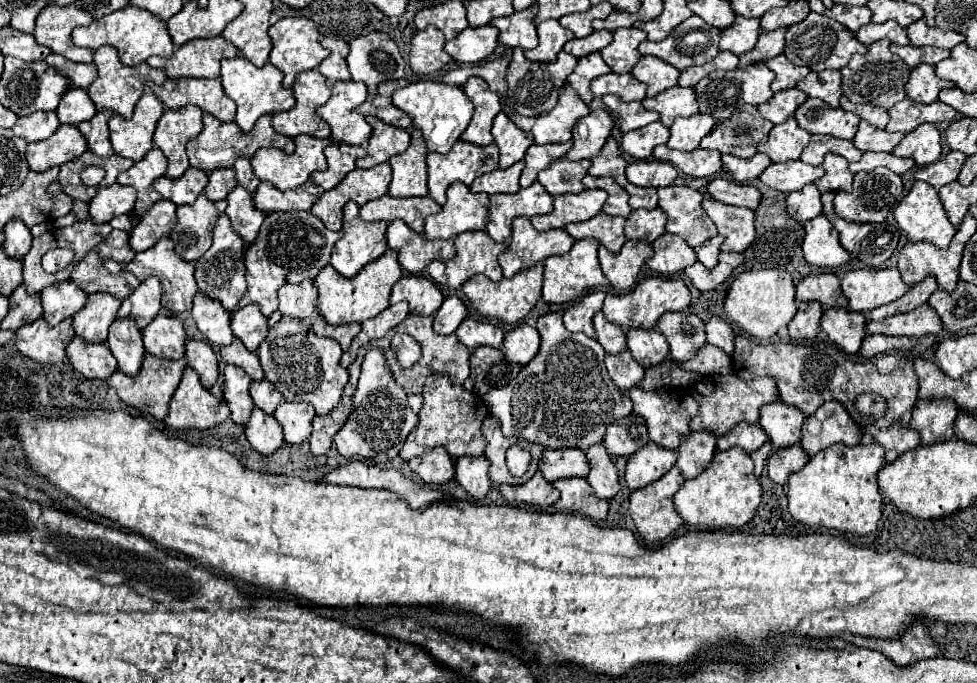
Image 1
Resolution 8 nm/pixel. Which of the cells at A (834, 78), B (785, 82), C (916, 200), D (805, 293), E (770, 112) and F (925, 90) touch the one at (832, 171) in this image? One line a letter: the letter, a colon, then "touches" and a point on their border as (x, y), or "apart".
A: apart
B: apart
C: apart
D: apart
E: apart
F: apart

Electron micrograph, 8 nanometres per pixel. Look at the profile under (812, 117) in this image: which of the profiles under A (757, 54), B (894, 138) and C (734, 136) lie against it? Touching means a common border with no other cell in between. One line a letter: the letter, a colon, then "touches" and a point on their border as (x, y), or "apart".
A: apart
B: touches (856, 130)
C: apart

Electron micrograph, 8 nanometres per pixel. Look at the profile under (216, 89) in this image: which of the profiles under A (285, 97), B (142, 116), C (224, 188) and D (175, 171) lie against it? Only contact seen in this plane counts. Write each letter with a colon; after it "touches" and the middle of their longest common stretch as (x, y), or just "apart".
A: touches (228, 97)
B: touches (156, 97)
C: apart
D: touches (186, 105)

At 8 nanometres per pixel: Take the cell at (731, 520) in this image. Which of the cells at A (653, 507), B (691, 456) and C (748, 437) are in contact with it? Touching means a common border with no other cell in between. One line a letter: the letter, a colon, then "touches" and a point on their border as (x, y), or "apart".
A: touches (674, 503)
B: touches (704, 468)
C: touches (736, 447)

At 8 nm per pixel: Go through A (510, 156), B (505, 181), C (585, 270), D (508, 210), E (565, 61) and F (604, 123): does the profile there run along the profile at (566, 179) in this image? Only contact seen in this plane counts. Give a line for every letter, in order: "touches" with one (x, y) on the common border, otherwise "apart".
A: apart
B: apart
C: apart
D: touches (544, 188)
E: apart
F: touches (576, 160)

